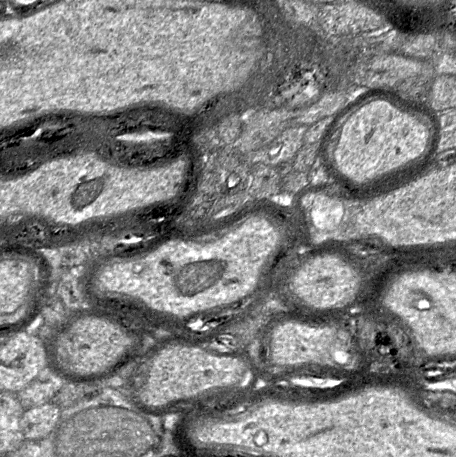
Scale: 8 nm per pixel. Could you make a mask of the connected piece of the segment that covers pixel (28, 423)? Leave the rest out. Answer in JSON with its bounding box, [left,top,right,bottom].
[21,402,61,440]

